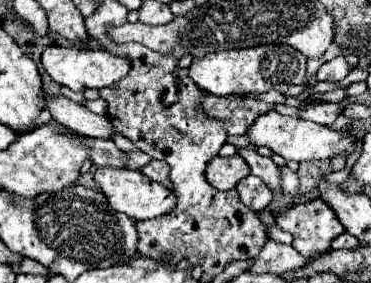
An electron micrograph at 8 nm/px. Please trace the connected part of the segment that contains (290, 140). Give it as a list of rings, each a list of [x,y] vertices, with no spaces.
[[[267,112],[267,114],[257,116],[253,120],[253,124],[247,128],[245,136],[247,136],[249,144],[267,146],[267,148],[271,148],[271,152],[283,156],[285,160],[295,160],[295,162],[333,158],[337,154],[347,156],[353,152],[353,142],[355,142],[355,136],[351,136],[351,134],[339,134],[339,132],[325,128],[325,126],[319,126],[315,122],[303,120],[303,118],[283,116],[279,112]]]

